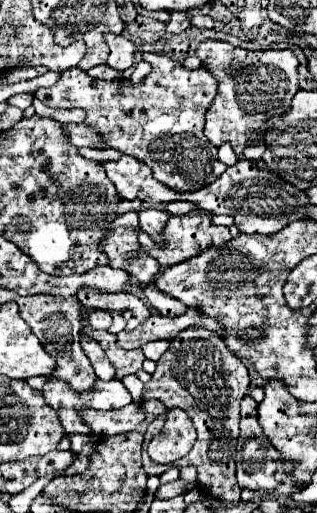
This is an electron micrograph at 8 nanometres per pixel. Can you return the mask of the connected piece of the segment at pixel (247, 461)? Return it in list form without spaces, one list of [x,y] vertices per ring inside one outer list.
[[[246,395],[240,403],[242,407],[242,419],[240,419],[240,437],[238,437],[238,445],[236,445],[236,477],[238,477],[238,485],[244,489],[252,489],[252,491],[268,491],[268,493],[276,493],[276,495],[290,495],[300,491],[300,487],[294,487],[294,479],[290,479],[290,463],[286,463],[282,459],[282,455],[278,455],[278,451],[274,449],[272,443],[268,443],[258,417],[256,417],[256,407],[258,403]]]

